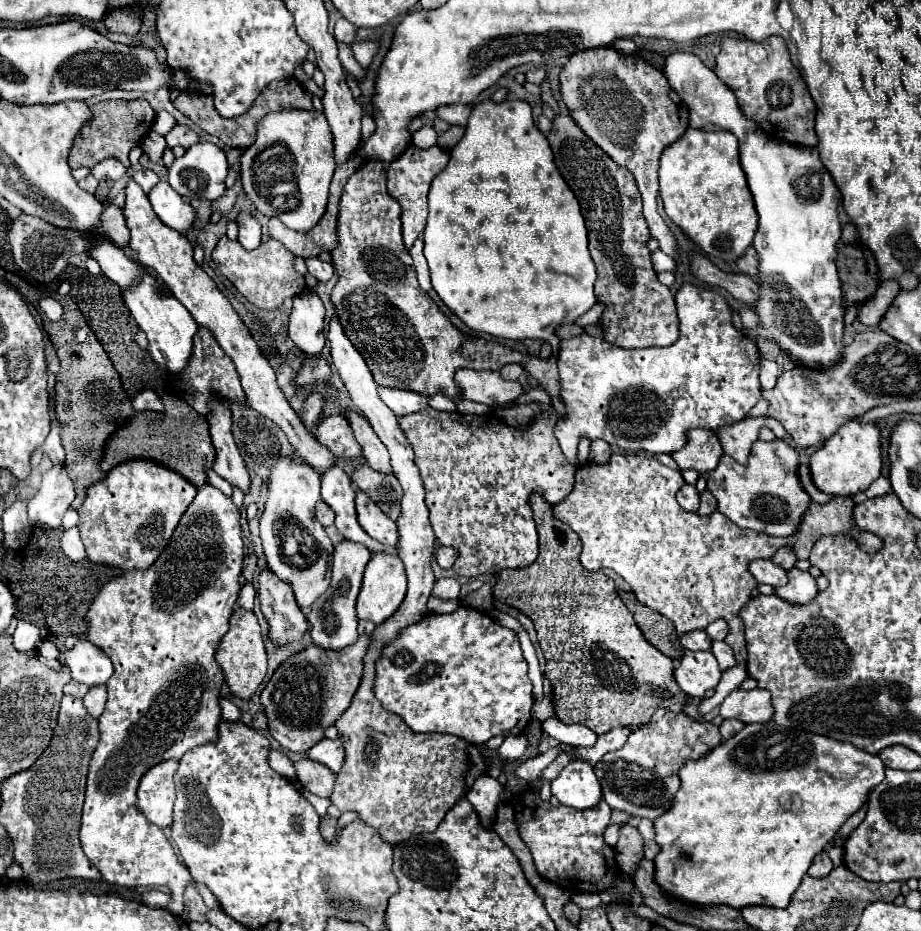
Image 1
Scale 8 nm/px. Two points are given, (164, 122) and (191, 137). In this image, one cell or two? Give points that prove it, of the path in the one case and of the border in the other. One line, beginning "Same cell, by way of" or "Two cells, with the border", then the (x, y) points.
Two cells, with the border (164, 136), (166, 135), (166, 133), (169, 133), (177, 124)

